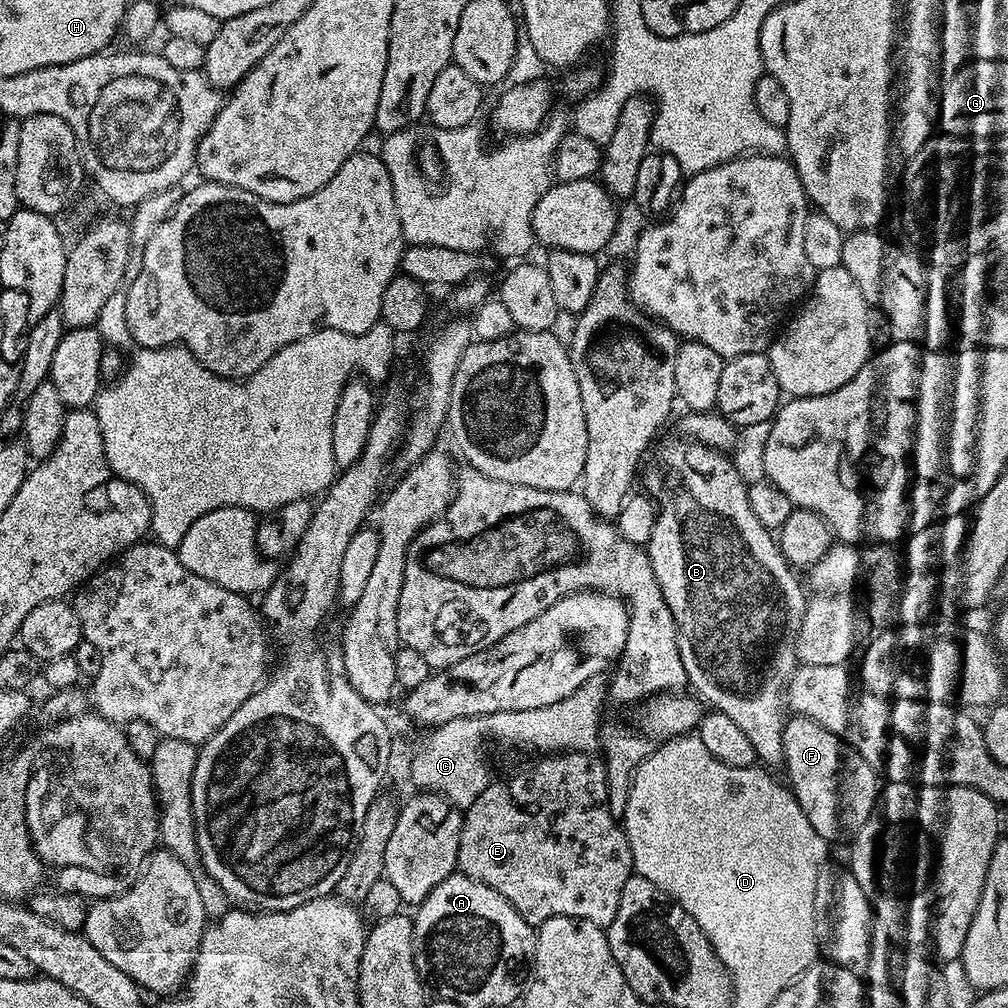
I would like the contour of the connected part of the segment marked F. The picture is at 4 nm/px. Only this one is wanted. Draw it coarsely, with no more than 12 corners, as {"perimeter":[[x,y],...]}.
{"perimeter":[[797,715],[782,768],[810,826],[848,842],[878,777],[866,758]]}

